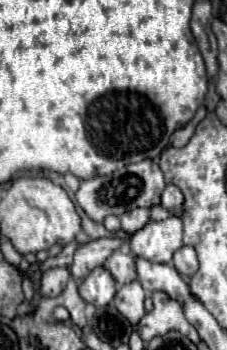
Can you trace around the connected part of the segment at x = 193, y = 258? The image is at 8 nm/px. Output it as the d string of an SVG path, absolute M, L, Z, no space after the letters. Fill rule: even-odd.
M181 246L175 254L173 254L173 266L181 276L193 276L197 272L197 252L191 246Z

